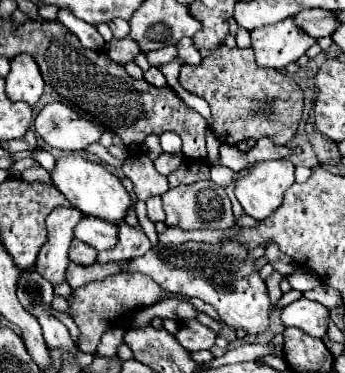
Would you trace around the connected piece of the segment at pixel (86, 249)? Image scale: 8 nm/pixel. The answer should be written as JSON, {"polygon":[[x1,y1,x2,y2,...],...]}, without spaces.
{"polygon":[[73,239,71,249,69,249,69,259,79,265,91,265,97,259,97,251,91,249,91,245,87,245,79,239]]}

